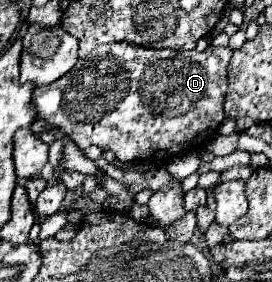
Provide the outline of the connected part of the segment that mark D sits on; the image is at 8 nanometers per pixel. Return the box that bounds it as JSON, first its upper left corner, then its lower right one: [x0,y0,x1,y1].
[32,43,232,161]

